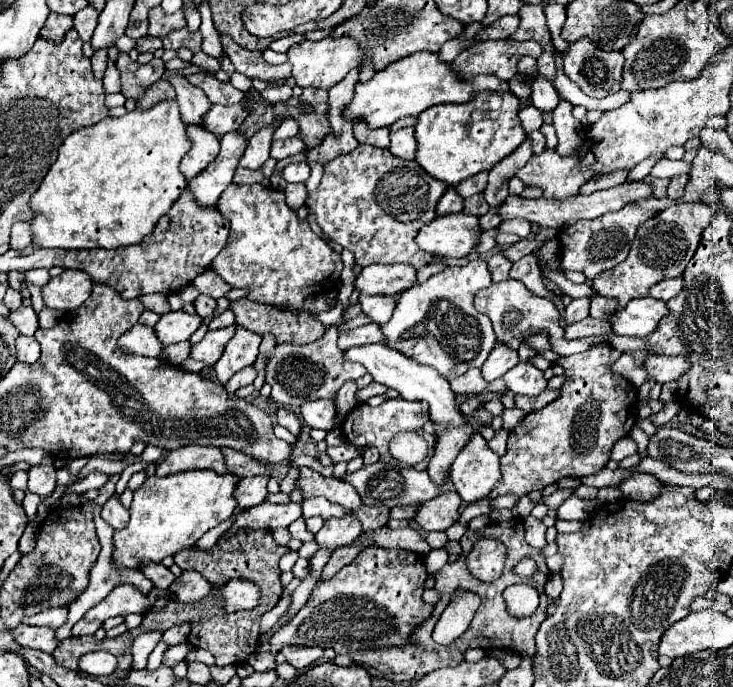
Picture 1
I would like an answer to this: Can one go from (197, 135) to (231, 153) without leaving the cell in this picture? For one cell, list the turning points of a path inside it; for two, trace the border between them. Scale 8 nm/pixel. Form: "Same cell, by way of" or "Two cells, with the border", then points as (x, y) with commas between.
Two cells, with the border (188, 182), (190, 180), (193, 180), (196, 176), (199, 176), (200, 172), (203, 172), (214, 160), (216, 160), (221, 150), (221, 144), (219, 139)

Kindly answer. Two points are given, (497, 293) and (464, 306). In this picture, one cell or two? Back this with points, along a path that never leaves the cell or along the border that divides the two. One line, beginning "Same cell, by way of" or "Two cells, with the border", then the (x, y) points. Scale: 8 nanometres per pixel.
Two cells, with the border (493, 283), (491, 286), (476, 292), (474, 306), (479, 313), (488, 316), (492, 321), (497, 339)

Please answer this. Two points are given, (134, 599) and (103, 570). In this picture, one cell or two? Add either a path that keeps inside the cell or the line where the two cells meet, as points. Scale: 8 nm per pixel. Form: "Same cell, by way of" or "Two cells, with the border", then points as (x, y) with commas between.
Two cells, with the border (84, 617), (84, 614), (92, 606), (100, 603), (120, 584), (133, 584), (140, 592), (147, 595)

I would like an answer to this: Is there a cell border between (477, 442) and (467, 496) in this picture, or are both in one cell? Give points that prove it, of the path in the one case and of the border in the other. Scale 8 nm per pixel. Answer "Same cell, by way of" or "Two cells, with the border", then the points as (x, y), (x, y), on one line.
Same cell, by way of (484, 467)

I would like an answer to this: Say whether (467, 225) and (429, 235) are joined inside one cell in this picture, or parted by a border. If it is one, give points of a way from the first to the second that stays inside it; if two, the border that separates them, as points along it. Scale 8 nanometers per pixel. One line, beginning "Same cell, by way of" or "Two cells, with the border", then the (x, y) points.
Same cell, by way of (450, 234)

